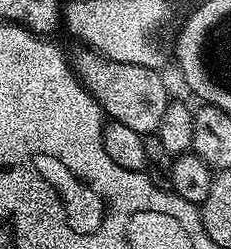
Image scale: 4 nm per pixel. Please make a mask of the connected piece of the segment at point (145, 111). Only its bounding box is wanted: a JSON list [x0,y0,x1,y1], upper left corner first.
[74,49,170,136]

